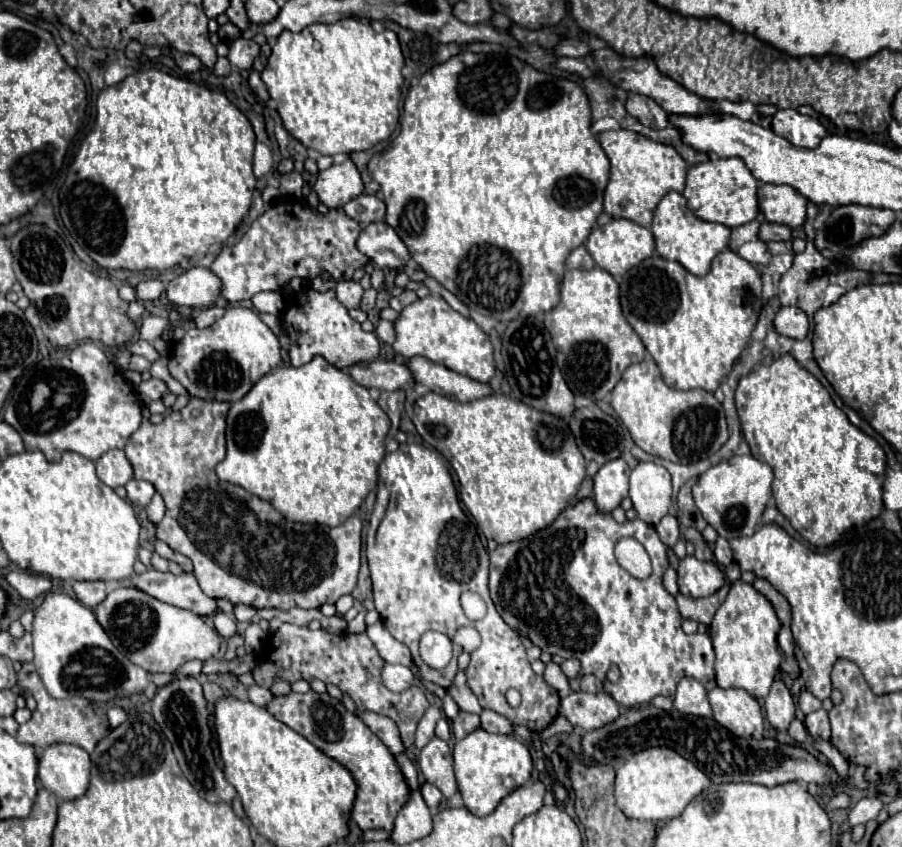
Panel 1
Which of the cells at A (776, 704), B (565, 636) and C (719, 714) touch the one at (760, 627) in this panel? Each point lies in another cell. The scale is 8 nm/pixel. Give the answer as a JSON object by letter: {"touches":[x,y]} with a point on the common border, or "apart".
{"A":{"touches":[769,689]},"B":{"touches":[714,656]},"C":{"touches":[738,688]}}

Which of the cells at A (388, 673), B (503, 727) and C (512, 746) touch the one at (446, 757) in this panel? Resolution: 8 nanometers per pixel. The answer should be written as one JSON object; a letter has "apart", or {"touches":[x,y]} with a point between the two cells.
{"A":"apart","B":"apart","C":{"touches":[453,771]}}

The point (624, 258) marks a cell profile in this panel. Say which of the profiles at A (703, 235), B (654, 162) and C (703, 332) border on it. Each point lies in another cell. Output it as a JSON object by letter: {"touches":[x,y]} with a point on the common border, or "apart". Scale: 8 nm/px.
{"A":{"touches":[653,239]},"B":{"touches":[631,220]},"C":{"touches":[637,265]}}

